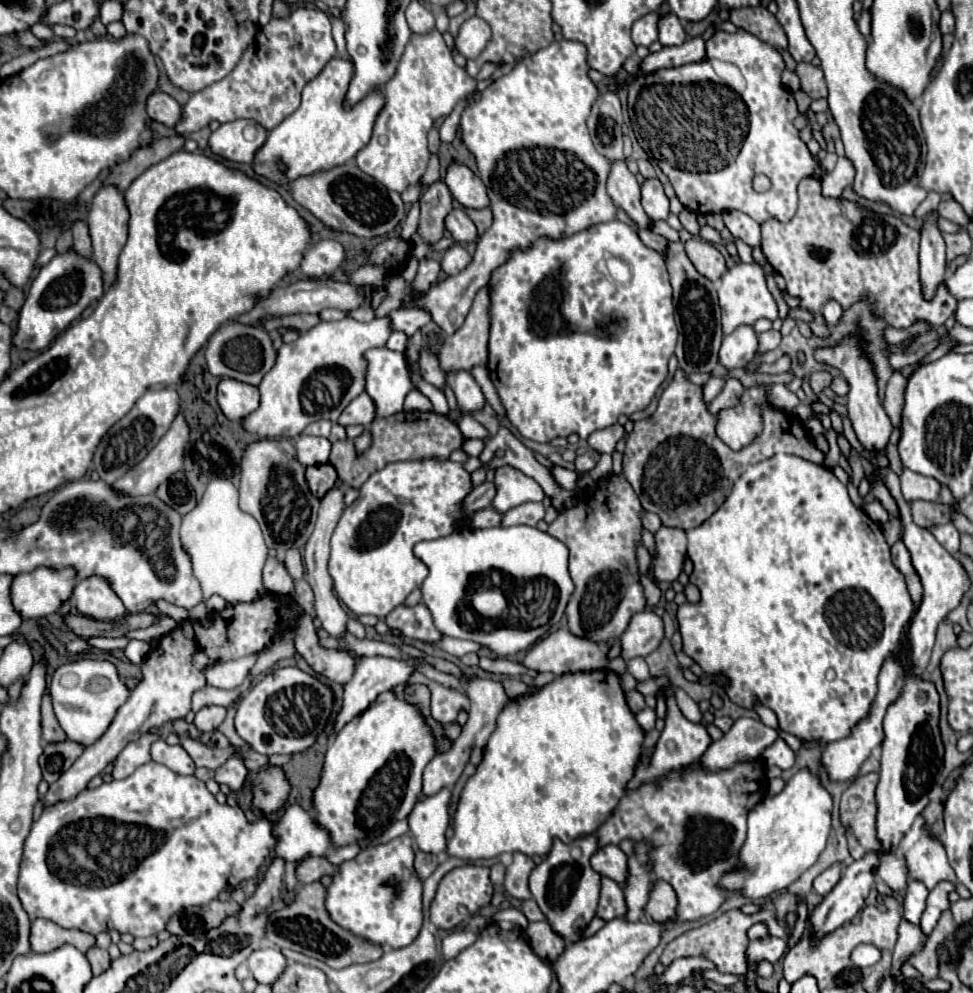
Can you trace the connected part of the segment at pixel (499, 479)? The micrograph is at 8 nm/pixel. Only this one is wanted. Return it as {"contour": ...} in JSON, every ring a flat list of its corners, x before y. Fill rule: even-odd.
{"contour":[[511,466,497,468,495,484,497,484,497,496,493,500,493,506,499,512,507,512,527,500,543,500,545,498,543,488,533,478,519,474,519,470,515,470]]}

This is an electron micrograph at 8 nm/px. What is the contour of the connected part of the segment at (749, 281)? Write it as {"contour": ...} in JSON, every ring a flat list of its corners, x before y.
{"contour":[[737,264,737,266,729,268,723,274,721,286,717,292,719,292,719,306,721,306,721,316,723,316,723,334,731,334,741,324,755,324,759,318,775,320,779,316,777,302,773,300,771,292,767,290,765,274,763,274,761,266]]}

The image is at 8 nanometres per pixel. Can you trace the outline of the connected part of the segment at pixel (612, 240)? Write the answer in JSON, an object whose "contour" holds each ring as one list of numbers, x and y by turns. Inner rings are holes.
{"contour":[[611,220,611,222,591,226,579,234,573,234,571,238,563,238,559,242,549,240,549,238,539,238,539,242,535,242,529,250,513,252,511,260,493,272,489,284,491,284,491,332,489,332,491,336,489,336,489,366,487,368,489,368,491,380,501,396,503,406,507,408,507,418,513,422,513,426,525,438,531,438,535,442,549,442,555,436,569,436,571,432,579,434,581,438,587,438,595,430,617,424,617,418,621,414,629,416,633,412,645,410,651,404,659,386,667,378,667,362,675,352,677,326,675,326,675,318,673,318,675,306,673,306,671,284,669,284,665,260,659,258,659,254,655,254,655,250,643,246,635,228,631,228,619,220],[597,250,603,250,607,254,625,254,625,260,631,268,631,280,627,284,607,280,601,274,601,270,597,268,597,262,595,262,597,258,593,258,593,254,591,254]]}

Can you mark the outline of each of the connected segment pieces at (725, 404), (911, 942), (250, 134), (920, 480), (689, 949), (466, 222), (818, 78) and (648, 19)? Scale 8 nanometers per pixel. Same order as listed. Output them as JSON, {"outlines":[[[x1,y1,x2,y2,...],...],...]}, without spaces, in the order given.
{"outlines":[[[727,378,727,386,725,386,725,390,721,392,719,398,715,398,715,400,709,404,709,410,717,414,719,410,733,408,733,406,739,402,741,394,743,394,743,384,741,384,737,378]],[[901,918,897,928,897,942,893,946,893,962,891,962,891,976,901,976,901,966,909,962,909,958,925,948,927,936,921,932,921,926,907,922]],[[233,120,221,124,209,138,213,154,231,158,233,162,253,162,257,150,267,140,267,130,255,120]],[[903,468,903,472,899,474,899,480,901,480,901,494,907,502,913,502,913,500,935,502,939,498,941,484,935,478,927,478,909,468]],[[767,902,767,908,753,914,753,916,747,916,743,914,741,910,729,910,725,914,721,914,719,918,699,926,699,928,693,928,689,932,685,932,683,936,675,938,673,942,667,944,667,948,663,950,661,954,661,964,671,964,675,958,679,956,703,956,707,960,711,960,715,964,715,970,721,972,721,974,737,974,737,976,743,976,747,972,747,956,745,956,745,950,747,950,747,944,749,944,749,938,747,938,747,930,749,926,753,926,755,922,765,921,766,924,772,923,774,920,774,926,767,926,769,935,778,937,779,929,784,929,775,919,775,908,771,902]],[[455,208,449,216,447,216,447,222,445,222,447,230,453,234,453,240,455,242,475,242,479,236,477,236,477,228,475,224,467,218,467,214,459,208]],[[799,62,797,68,795,68,795,74,801,80,801,90,811,100,827,98,827,84,825,84,825,78,823,78,823,70,821,68,815,68,813,64]],[[667,6,661,10,655,10,643,18,639,18,633,26,633,42,635,44,643,44,643,46,651,46,657,40,659,34,659,20,661,16,667,14]]]}

